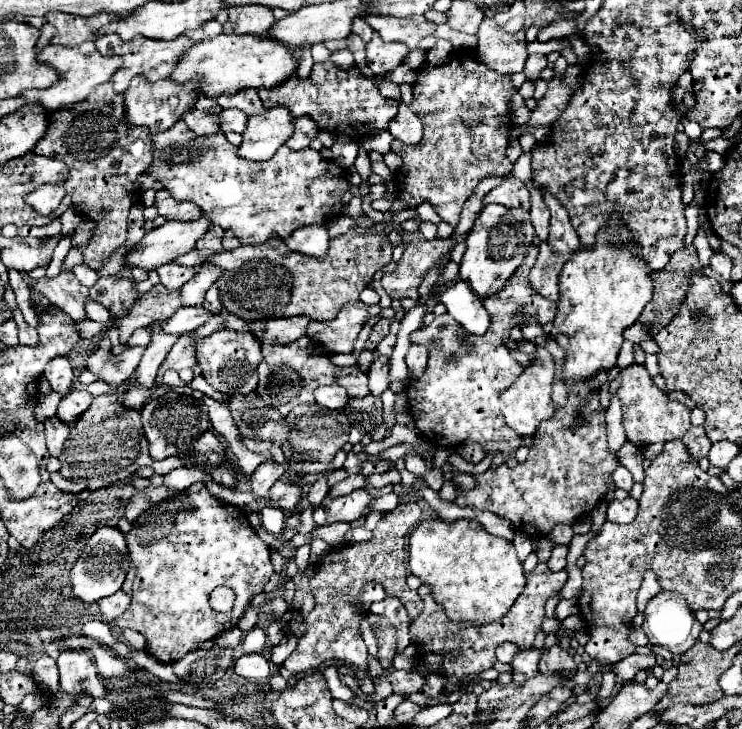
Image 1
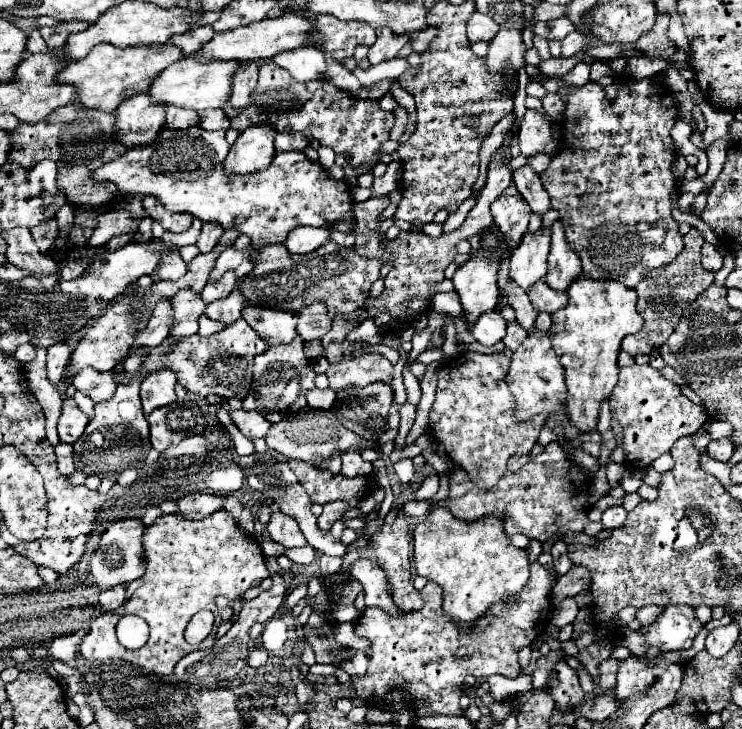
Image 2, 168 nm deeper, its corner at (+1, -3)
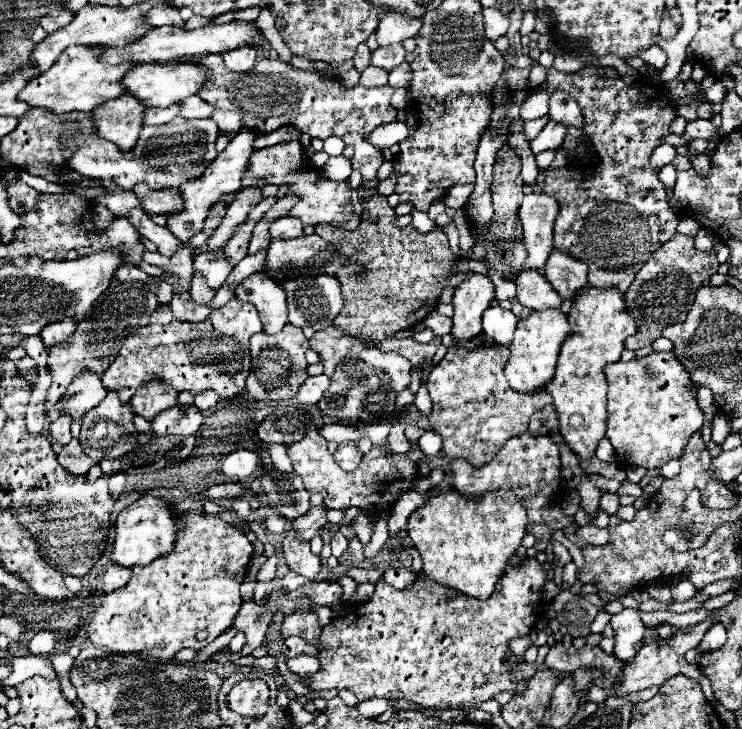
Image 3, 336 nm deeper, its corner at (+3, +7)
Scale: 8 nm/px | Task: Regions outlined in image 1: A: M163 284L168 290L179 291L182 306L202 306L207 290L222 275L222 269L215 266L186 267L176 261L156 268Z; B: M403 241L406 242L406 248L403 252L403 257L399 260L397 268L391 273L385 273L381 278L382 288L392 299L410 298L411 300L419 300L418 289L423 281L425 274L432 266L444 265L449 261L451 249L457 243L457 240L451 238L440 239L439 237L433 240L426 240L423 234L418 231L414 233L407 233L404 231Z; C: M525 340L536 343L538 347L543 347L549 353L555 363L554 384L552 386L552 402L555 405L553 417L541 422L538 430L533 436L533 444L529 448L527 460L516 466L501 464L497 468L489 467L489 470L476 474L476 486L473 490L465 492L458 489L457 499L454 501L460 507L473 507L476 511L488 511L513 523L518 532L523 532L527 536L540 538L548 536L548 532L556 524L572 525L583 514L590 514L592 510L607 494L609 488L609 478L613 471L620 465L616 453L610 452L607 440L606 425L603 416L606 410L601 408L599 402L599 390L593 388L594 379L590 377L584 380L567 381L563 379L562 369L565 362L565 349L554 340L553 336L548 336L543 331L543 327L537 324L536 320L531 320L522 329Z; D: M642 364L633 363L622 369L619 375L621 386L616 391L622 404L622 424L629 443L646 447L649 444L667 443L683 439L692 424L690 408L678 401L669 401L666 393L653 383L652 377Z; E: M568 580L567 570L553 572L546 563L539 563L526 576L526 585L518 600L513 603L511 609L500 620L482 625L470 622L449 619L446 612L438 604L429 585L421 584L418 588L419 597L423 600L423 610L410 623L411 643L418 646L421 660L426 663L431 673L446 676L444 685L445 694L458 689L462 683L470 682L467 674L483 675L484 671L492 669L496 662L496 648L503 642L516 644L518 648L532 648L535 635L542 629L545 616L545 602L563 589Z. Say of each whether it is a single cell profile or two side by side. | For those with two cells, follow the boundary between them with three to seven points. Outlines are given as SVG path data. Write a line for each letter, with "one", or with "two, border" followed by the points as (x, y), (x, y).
A: two, border (199, 267), (189, 279), (179, 291)
B: one
C: one
D: one
E: one

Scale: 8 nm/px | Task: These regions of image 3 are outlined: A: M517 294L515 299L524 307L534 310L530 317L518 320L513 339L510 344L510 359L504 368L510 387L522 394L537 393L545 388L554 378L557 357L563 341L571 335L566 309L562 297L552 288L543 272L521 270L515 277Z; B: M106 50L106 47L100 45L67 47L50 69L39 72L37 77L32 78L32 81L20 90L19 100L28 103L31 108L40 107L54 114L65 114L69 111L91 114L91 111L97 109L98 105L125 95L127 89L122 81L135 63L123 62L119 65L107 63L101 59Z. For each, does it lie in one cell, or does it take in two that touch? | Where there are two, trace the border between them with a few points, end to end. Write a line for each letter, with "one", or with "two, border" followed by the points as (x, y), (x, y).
A: two, border (561, 308), (548, 307), (534, 310)
B: one

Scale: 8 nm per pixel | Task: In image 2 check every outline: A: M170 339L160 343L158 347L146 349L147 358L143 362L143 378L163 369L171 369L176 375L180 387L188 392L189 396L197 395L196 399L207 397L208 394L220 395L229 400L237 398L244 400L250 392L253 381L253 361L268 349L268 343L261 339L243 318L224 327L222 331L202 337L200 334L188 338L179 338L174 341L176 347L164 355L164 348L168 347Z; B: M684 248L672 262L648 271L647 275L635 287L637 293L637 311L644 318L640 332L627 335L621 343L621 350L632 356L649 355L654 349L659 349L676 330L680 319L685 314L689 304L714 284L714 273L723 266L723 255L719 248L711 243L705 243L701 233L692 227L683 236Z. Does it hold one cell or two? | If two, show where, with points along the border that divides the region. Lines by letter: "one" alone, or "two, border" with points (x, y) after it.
A: one
B: two, border (704, 242), (700, 248), (701, 265), (705, 269), (714, 272)

